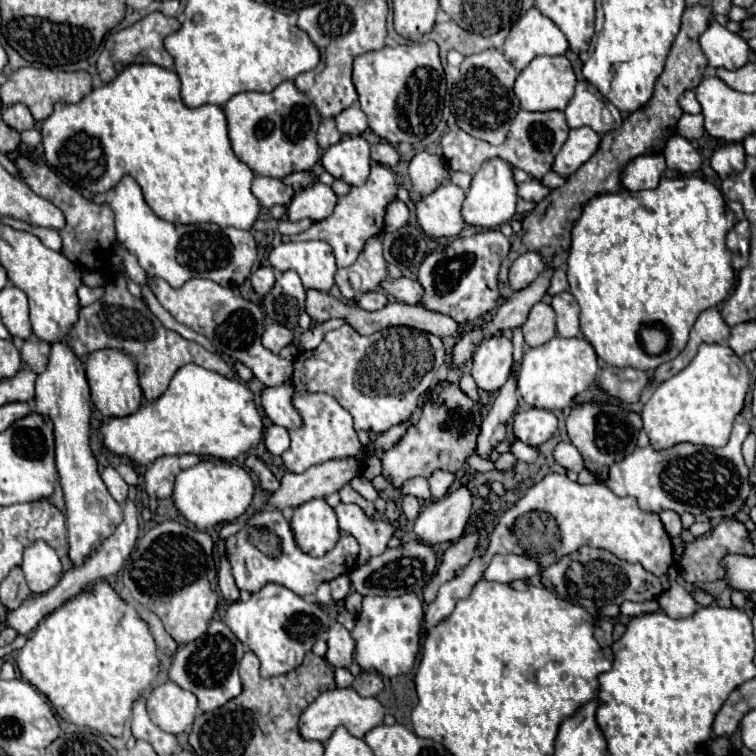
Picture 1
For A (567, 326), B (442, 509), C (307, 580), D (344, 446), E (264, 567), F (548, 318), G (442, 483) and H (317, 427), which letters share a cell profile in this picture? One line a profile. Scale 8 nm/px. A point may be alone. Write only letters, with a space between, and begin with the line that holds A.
A
B
C E
D H
F
G

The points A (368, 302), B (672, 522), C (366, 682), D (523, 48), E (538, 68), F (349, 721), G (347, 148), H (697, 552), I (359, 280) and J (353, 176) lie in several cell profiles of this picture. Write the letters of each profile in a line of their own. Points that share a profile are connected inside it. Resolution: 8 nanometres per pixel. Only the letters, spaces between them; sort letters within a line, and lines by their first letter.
A
B
C
D
E
F
G J
H
I

